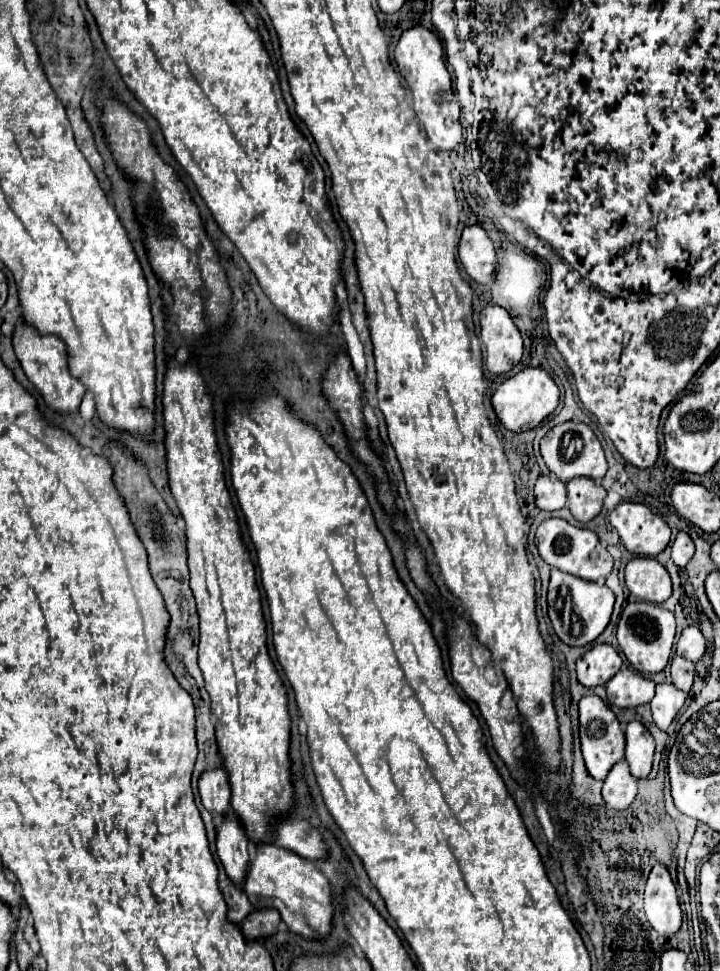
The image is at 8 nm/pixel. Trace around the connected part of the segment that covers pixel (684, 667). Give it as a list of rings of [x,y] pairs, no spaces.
[[[674,656],[670,662],[670,676],[672,676],[672,684],[678,690],[690,692],[692,678],[694,678],[694,662],[690,662],[682,656]]]

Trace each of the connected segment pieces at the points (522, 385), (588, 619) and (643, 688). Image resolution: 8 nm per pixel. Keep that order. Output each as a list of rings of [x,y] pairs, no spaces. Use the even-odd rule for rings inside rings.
[[[526,368],[518,374],[504,380],[496,392],[492,394],[492,408],[496,412],[496,418],[504,424],[506,430],[520,432],[520,430],[532,430],[536,428],[548,414],[552,414],[558,406],[560,390],[554,384],[554,380],[540,368]]]
[[[552,570],[548,586],[548,616],[556,636],[568,646],[586,646],[594,642],[610,622],[614,594],[606,584],[588,582],[560,570]]]
[[[622,668],[608,684],[608,702],[618,708],[636,708],[654,698],[654,682],[632,668]]]

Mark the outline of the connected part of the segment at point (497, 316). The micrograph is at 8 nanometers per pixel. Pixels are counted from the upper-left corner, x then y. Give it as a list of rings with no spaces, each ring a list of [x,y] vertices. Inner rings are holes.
[[[486,306],[480,312],[480,340],[486,346],[490,374],[510,372],[522,358],[522,336],[510,314],[500,306]]]

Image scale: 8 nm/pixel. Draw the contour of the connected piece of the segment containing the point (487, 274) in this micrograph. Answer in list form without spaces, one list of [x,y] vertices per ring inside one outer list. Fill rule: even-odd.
[[[466,226],[460,238],[460,262],[478,284],[490,284],[496,276],[496,252],[494,244],[488,238],[482,226]]]

